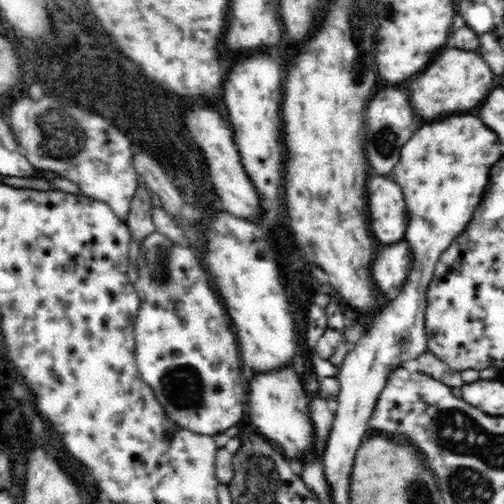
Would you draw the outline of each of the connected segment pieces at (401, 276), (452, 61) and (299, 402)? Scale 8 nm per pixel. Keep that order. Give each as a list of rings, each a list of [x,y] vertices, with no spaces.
[[[400,240],[392,246],[386,245],[386,248],[383,246],[378,256],[375,256],[374,266],[371,268],[371,277],[379,292],[392,295],[402,287],[411,270],[411,264],[411,245],[406,240]]]
[[[450,48],[416,80],[410,82],[410,96],[412,96],[410,100],[414,104],[412,108],[424,120],[450,116],[454,112],[466,112],[470,108],[476,108],[488,96],[494,75],[491,66],[482,60],[482,56],[476,50]]]
[[[279,368],[264,376],[252,376],[248,384],[248,408],[252,424],[276,440],[282,446],[284,456],[294,466],[299,467],[316,456],[316,428],[310,414],[312,396],[304,389],[298,374],[292,368]]]

